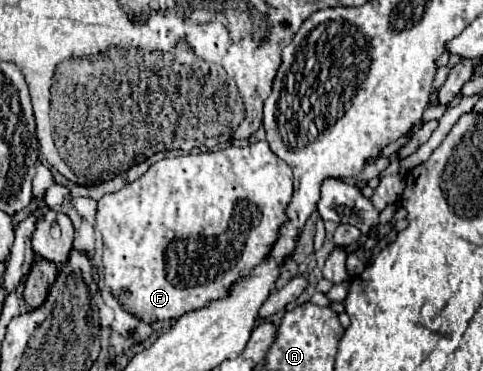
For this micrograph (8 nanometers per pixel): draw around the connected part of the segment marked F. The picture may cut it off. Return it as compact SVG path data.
M254 142L244 148L230 146L220 152L204 152L204 154L188 154L188 156L176 156L176 158L166 158L148 168L144 176L134 180L132 184L126 184L120 192L106 194L98 202L98 212L96 212L96 228L102 232L104 240L104 280L106 286L110 288L112 296L120 302L124 310L130 310L138 320L146 324L154 324L160 320L170 320L178 318L190 310L206 306L214 298L224 298L226 290L232 282L248 274L254 266L258 266L266 256L268 248L276 242L278 238L278 228L286 220L286 206L292 196L292 170L290 166L280 160L276 154L272 154L268 142Z

